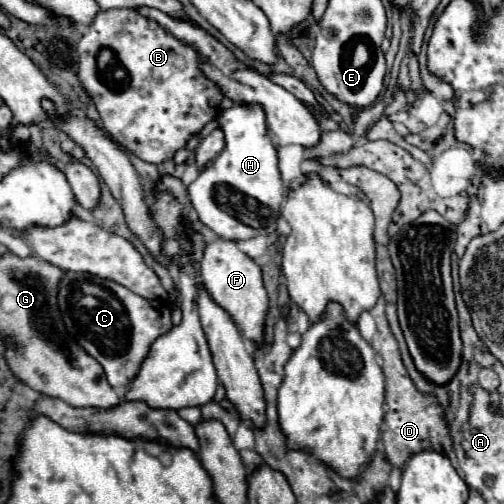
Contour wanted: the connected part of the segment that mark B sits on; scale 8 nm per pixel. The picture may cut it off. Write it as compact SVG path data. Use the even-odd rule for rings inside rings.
M137 10L99 12L85 30L79 50L79 80L91 96L105 130L127 150L145 162L161 164L171 160L187 144L191 134L199 132L219 114L223 90L201 70L201 54L195 46L181 42L157 22L143 18Z

